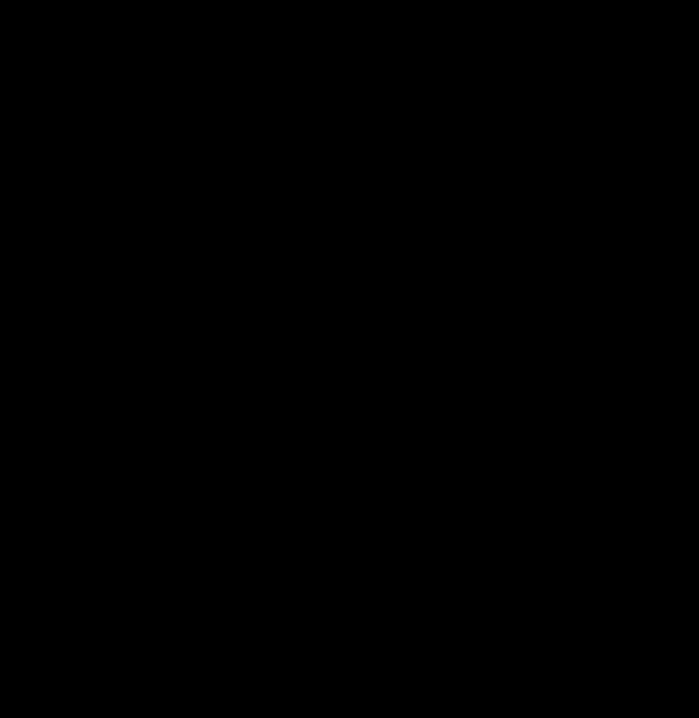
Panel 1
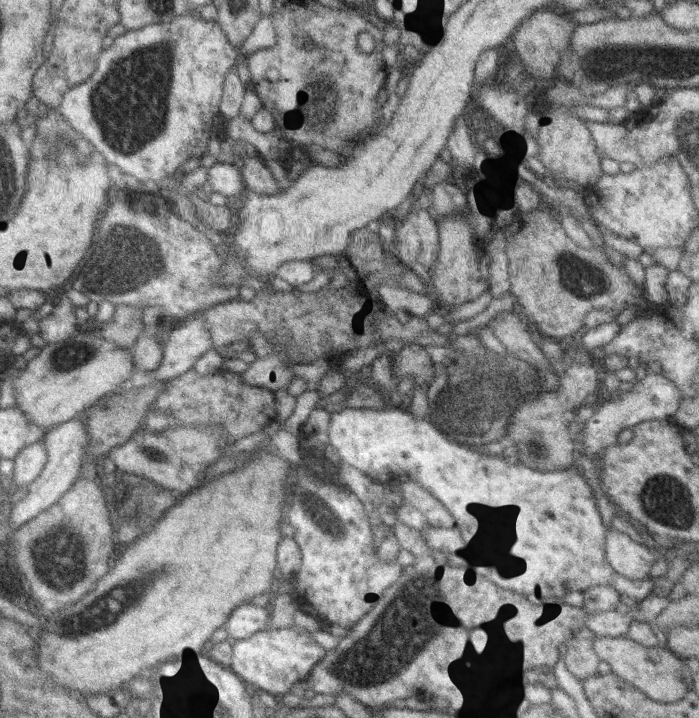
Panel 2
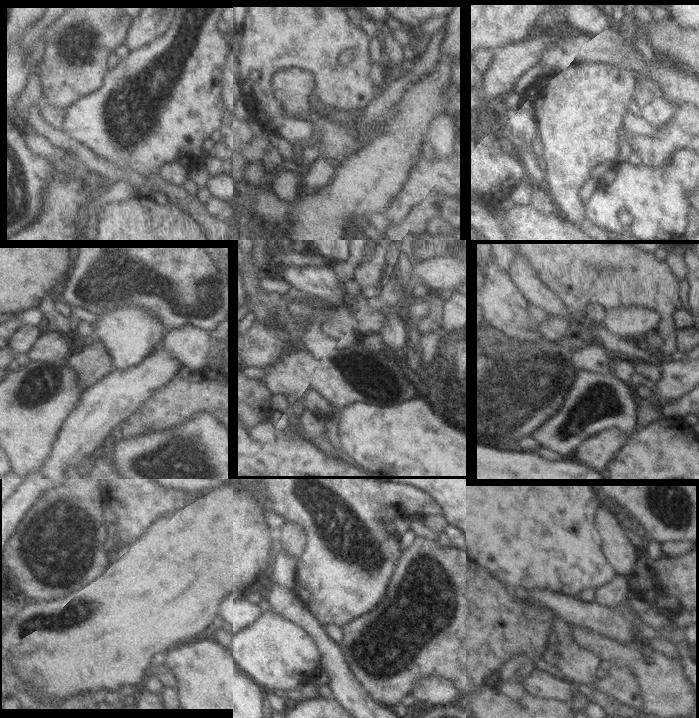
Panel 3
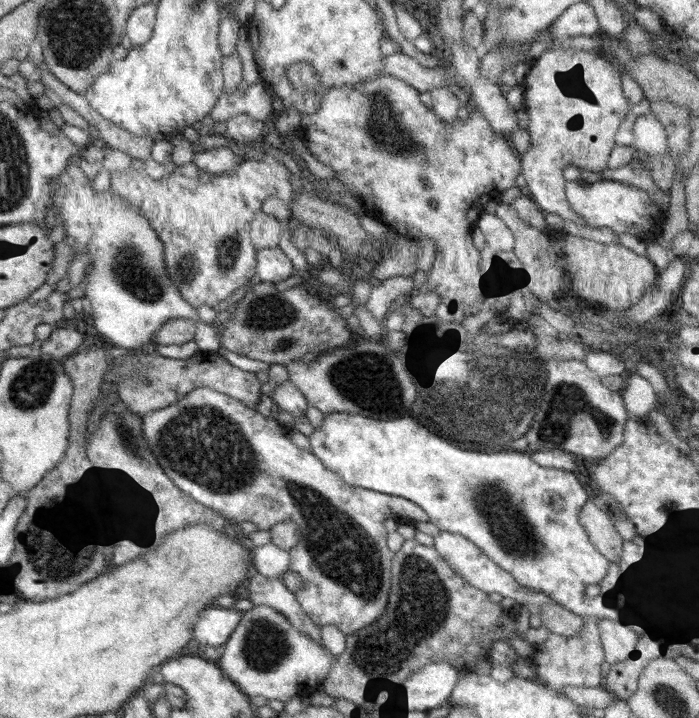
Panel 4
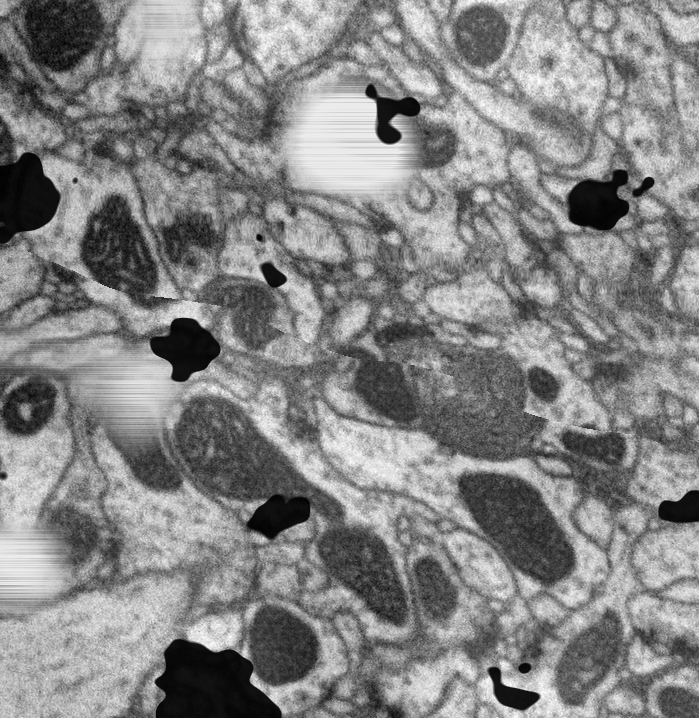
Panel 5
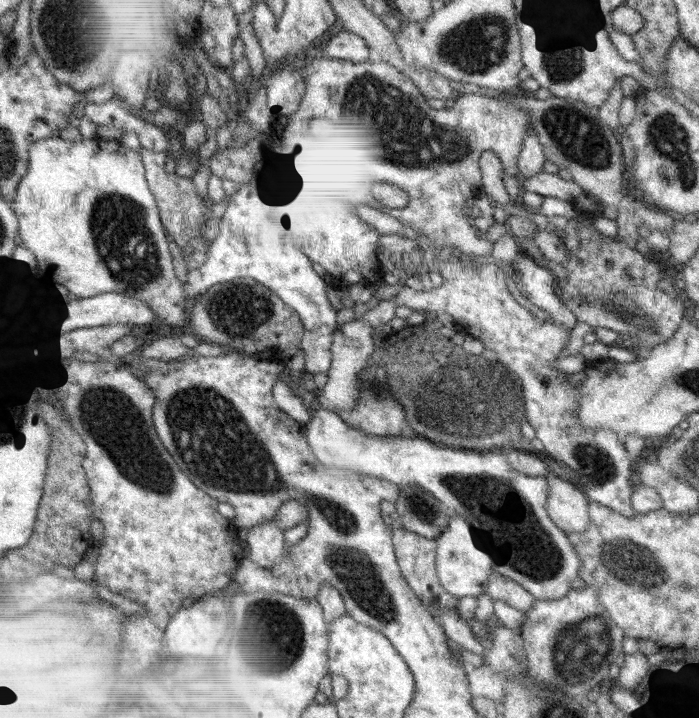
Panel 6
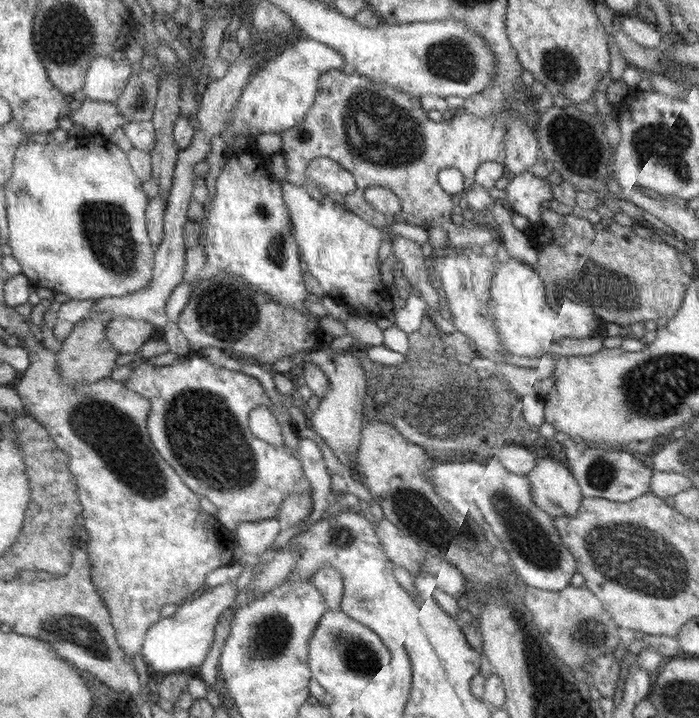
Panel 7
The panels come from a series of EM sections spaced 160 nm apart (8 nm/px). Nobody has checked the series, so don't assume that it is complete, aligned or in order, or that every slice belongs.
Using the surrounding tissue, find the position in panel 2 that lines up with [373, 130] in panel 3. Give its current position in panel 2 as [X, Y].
[386, 117]

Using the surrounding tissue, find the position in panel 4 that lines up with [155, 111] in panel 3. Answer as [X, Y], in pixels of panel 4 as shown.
[154, 97]

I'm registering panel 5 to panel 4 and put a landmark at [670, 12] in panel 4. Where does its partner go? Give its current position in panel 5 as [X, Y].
[658, 8]

